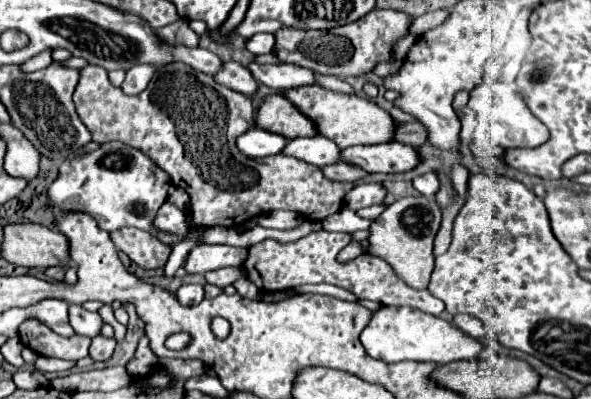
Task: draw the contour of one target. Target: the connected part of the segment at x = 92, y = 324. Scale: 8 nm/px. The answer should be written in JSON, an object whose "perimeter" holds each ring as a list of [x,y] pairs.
{"perimeter":[[[70,304],[68,312],[70,312],[70,324],[78,334],[90,336],[90,338],[100,334],[100,328],[102,328],[104,322],[98,316],[98,312],[88,312],[88,310],[84,310],[82,306],[76,306],[76,304]]]}

